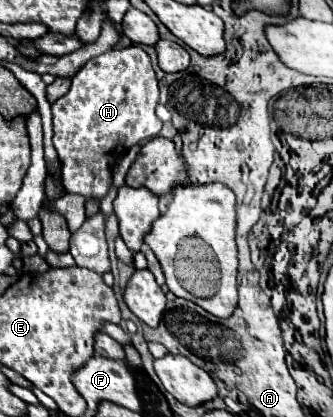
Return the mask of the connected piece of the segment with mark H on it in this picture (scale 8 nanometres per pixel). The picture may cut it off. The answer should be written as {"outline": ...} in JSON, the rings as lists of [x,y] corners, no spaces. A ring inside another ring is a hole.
{"outline":[[[138,47],[126,49],[110,49],[96,59],[90,59],[72,79],[72,85],[64,97],[60,97],[52,105],[54,115],[54,147],[62,161],[62,183],[68,193],[84,195],[86,199],[96,197],[102,199],[112,185],[112,165],[116,163],[118,151],[114,149],[128,149],[144,139],[152,139],[160,133],[162,121],[156,117],[158,105],[158,79],[154,67],[150,63],[148,53]]]}

